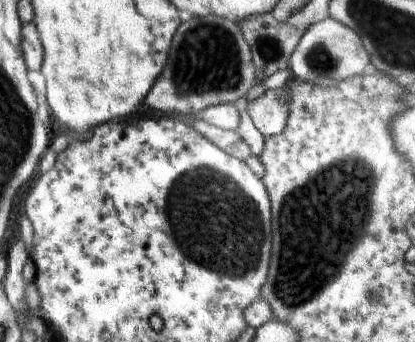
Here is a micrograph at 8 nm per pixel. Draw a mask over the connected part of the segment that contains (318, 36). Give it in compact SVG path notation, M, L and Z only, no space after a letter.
M328 16L307 28L291 53L289 72L296 79L329 88L338 80L363 75L363 69L368 63L370 63L369 55L361 44L360 36L357 36L352 28Z

